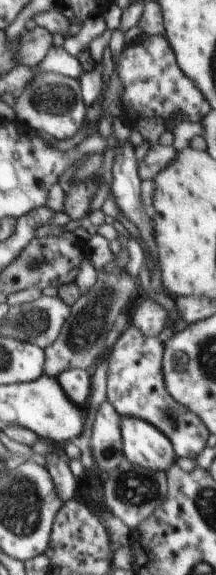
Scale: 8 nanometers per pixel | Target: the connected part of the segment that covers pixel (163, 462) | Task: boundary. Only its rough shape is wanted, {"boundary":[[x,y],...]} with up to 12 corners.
{"boundary":[[143,418],[120,422],[133,464],[164,473],[177,460],[171,441]]}

